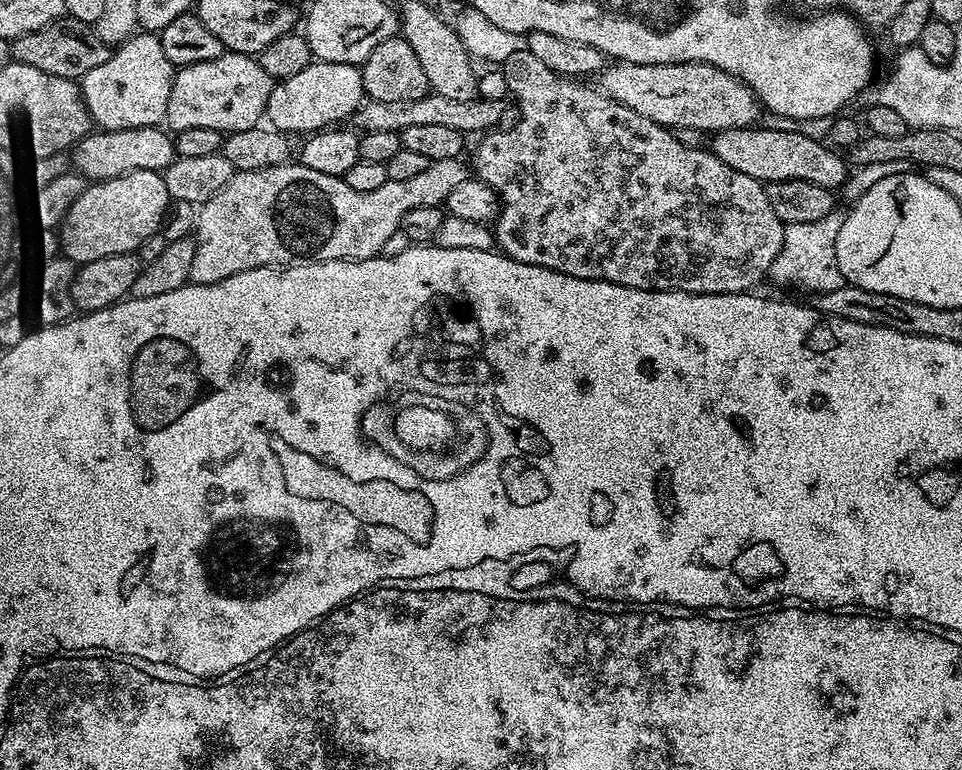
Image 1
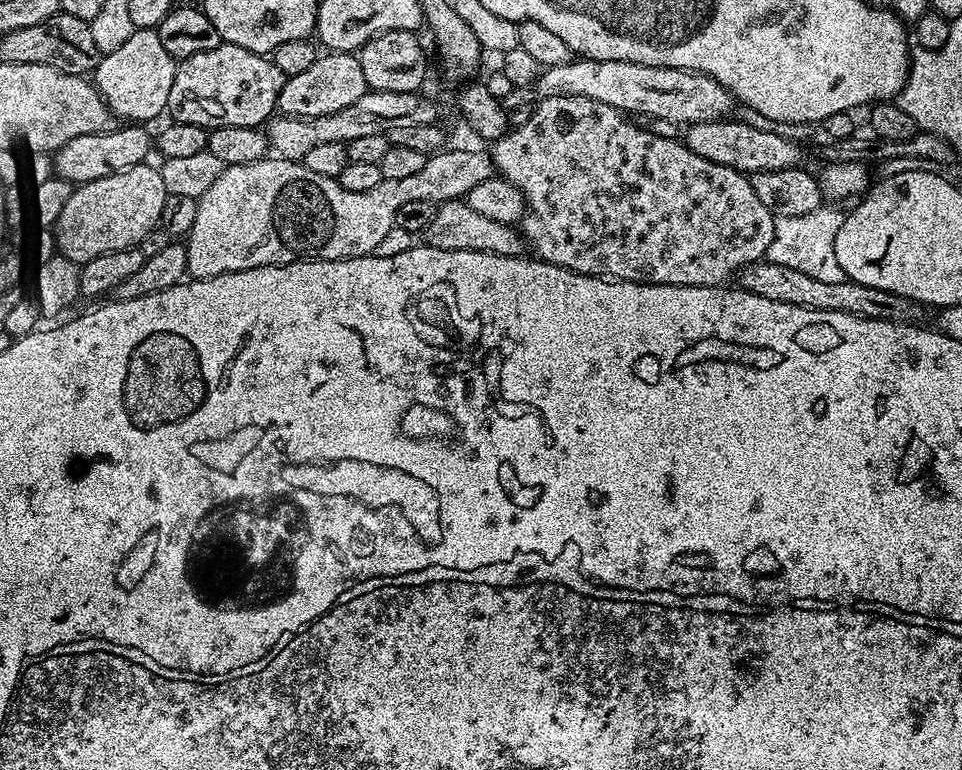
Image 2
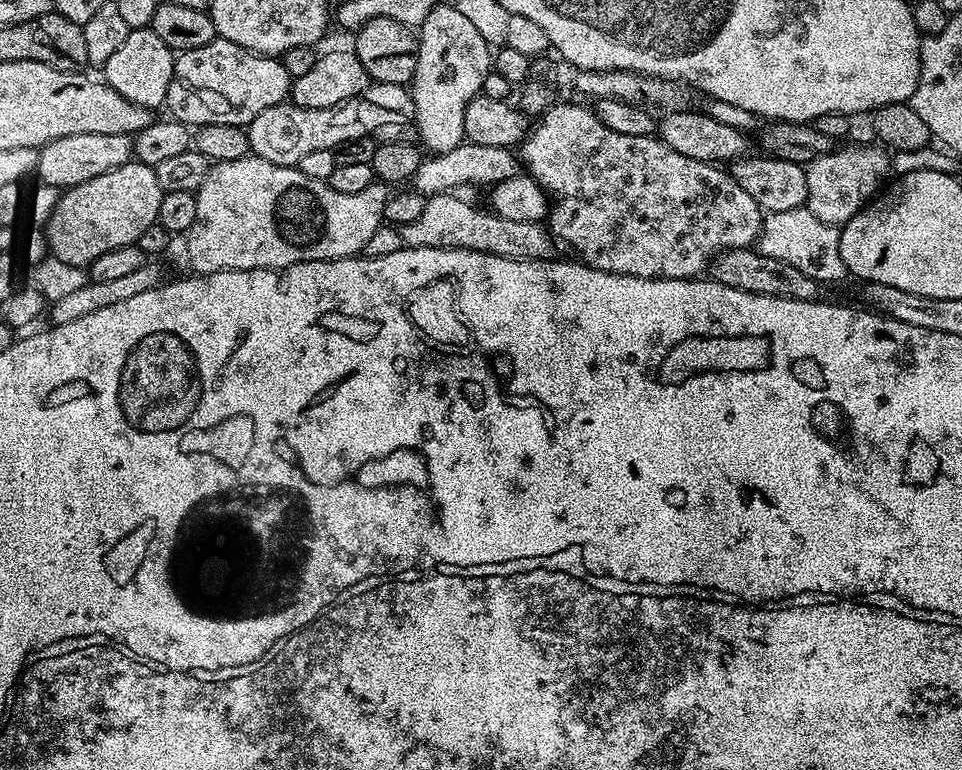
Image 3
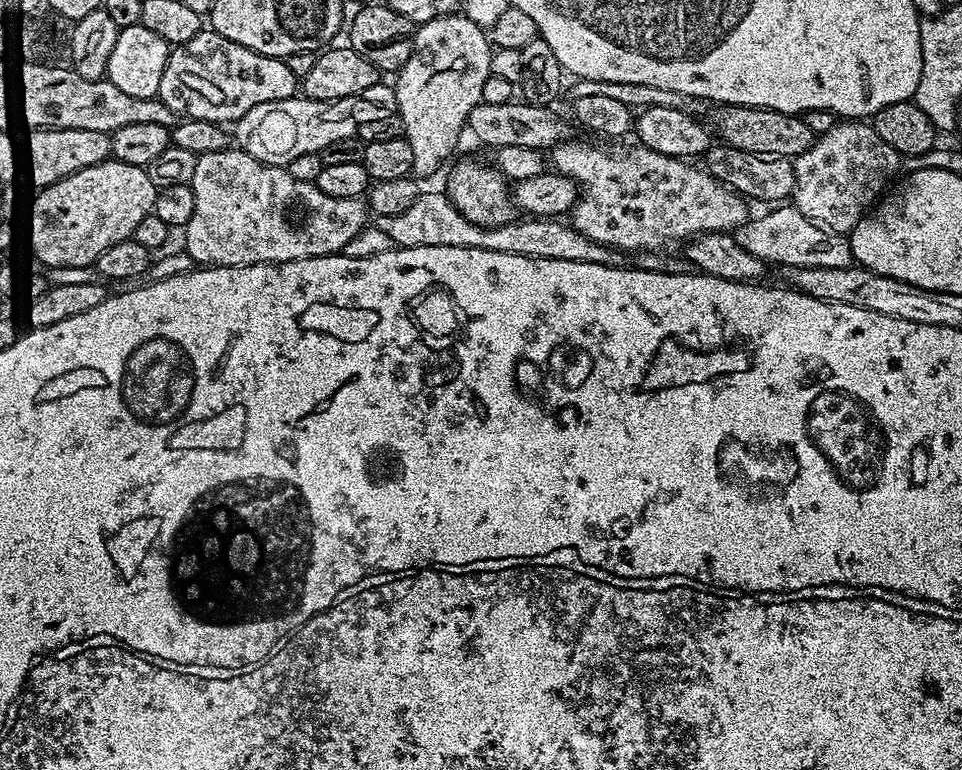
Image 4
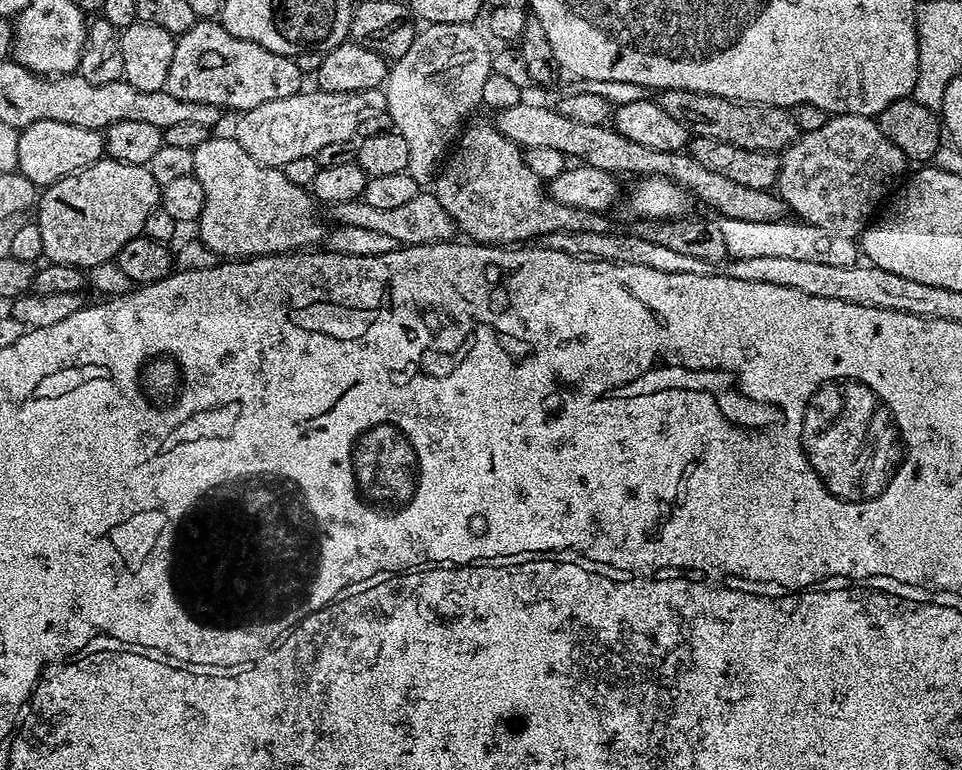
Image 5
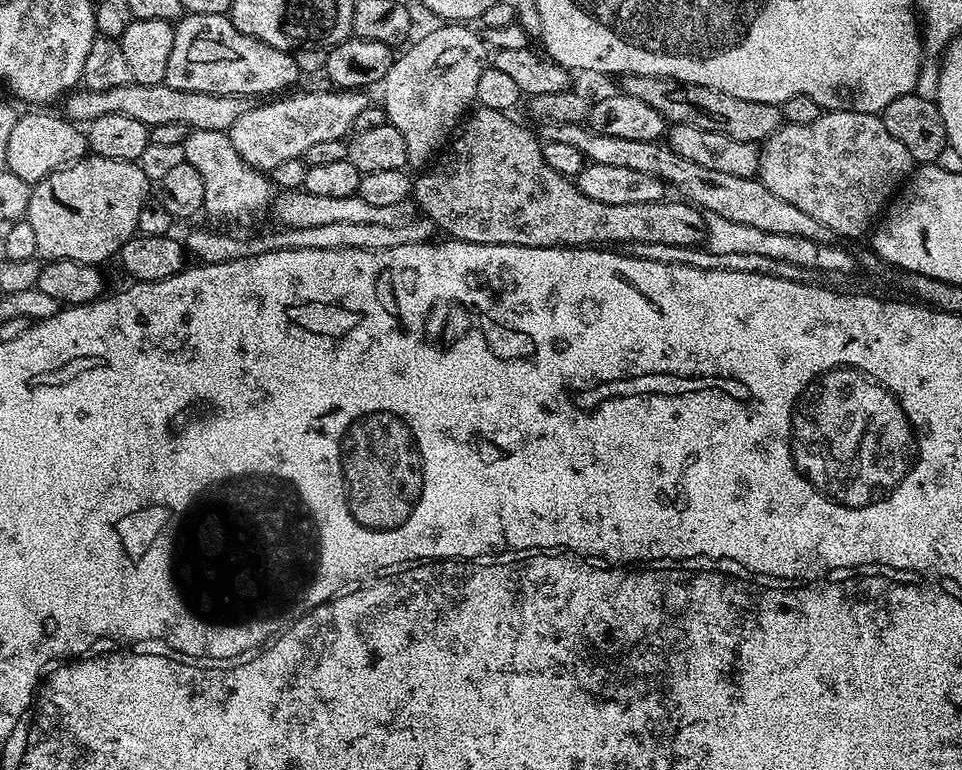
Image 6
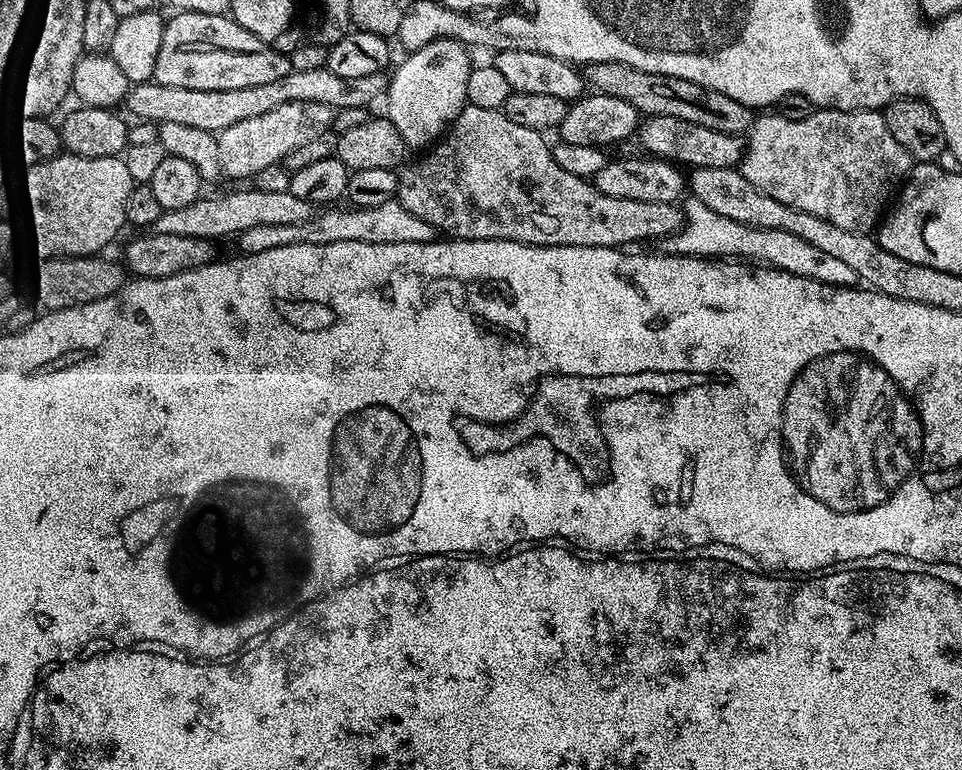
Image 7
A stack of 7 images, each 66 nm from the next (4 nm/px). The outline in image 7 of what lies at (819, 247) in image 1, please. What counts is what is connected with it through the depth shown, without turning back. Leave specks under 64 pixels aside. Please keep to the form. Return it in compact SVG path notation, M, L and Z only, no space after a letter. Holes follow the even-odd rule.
M695 198L683 205L684 227L675 236L666 236L659 241L661 253L670 256L702 256L705 258L739 258L744 262L759 262L770 268L781 268L784 272L798 274L802 278L814 278L823 284L836 284L840 288L850 288L860 284L854 269L845 266L839 258L822 254L815 246L810 246L803 238L786 234L786 230L762 230L734 222L723 214L714 214L710 206L702 206Z

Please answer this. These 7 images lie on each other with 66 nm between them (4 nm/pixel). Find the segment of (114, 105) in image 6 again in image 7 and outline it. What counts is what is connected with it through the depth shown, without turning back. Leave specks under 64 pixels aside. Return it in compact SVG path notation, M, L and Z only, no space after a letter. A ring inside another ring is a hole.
M326 68L318 70L290 71L286 78L275 82L266 82L263 86L242 86L242 90L186 90L186 86L162 86L155 82L135 85L128 94L126 108L136 115L140 122L165 124L179 122L194 130L206 130L218 134L226 126L235 126L246 118L258 118L275 110L277 106L286 106L290 102L322 102L333 110L348 107L372 106L376 99L385 95L389 77L384 72L370 74L370 78L342 78Z

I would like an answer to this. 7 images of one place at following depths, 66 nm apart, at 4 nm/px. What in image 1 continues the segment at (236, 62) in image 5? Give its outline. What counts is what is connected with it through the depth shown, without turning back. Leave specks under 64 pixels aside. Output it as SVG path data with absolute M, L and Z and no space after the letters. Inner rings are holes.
M225 50L218 58L210 58L210 62L183 65L172 78L166 117L167 127L181 132L194 126L206 126L210 130L218 130L221 134L255 128L265 119L273 83L272 76L266 74L266 70L262 70L259 59L255 55L243 52Z

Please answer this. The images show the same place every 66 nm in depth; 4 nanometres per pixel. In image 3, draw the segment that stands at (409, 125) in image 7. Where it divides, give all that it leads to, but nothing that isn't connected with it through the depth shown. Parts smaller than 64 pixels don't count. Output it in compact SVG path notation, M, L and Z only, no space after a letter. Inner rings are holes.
M438 2L426 16L418 29L419 62L410 85L415 114L413 119L418 128L419 143L432 154L446 153L463 143L465 132L465 112L476 96L481 95L486 78L492 71L494 56L482 34L475 29L467 17L458 12L454 4Z

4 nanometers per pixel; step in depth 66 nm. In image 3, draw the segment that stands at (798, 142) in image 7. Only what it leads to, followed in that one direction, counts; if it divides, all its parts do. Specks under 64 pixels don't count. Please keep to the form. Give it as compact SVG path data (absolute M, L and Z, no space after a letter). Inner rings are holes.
M848 144L833 147L814 157L806 164L806 190L808 209L822 222L843 226L858 214L881 191L883 182L890 176L890 156L883 147L872 144Z

